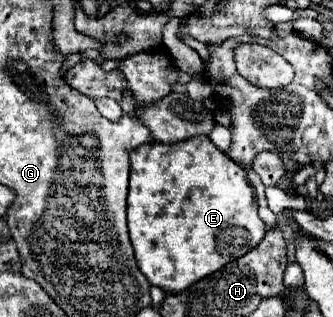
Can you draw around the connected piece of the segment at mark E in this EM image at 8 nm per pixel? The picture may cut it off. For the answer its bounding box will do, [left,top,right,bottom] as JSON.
[127,136,267,294]

